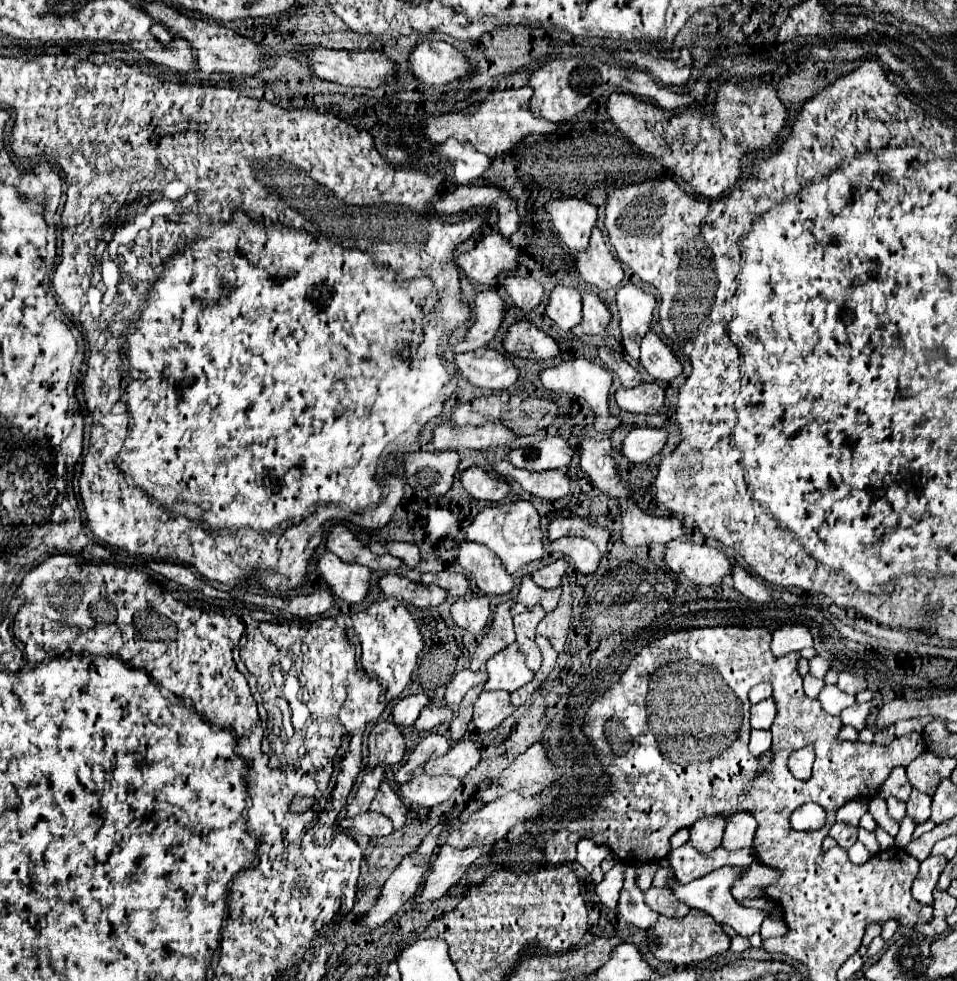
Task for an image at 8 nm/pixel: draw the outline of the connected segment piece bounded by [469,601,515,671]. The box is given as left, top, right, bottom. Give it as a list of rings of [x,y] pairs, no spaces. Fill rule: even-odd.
[[[505,601],[499,603],[493,615],[493,621],[487,629],[487,633],[483,635],[473,659],[471,659],[471,671],[479,671],[479,667],[497,651],[501,651],[503,647],[511,645],[515,641],[515,631],[513,631],[513,621],[511,621],[511,613],[509,609],[513,607],[513,601]]]

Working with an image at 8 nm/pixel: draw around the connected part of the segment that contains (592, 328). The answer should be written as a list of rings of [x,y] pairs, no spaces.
[[[583,293],[583,321],[573,329],[575,335],[599,335],[611,321],[605,303],[591,293]]]

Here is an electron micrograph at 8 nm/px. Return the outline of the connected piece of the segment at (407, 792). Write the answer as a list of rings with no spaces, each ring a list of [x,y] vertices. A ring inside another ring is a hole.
[[[417,775],[411,781],[403,783],[399,787],[401,797],[409,799],[411,803],[423,805],[423,807],[433,807],[443,801],[447,801],[453,791],[461,785],[459,779],[455,777],[429,777],[429,775]]]

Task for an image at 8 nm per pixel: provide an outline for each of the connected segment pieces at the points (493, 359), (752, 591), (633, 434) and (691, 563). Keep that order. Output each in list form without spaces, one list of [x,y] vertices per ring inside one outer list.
[[[475,349],[455,355],[455,363],[467,383],[481,389],[503,391],[517,381],[515,365],[493,349]]]
[[[733,561],[733,581],[735,581],[735,589],[739,593],[743,593],[745,597],[749,597],[755,603],[771,603],[773,595],[769,591],[767,585],[763,585],[761,581],[757,581],[753,575],[749,575],[741,565],[737,565]]]
[[[637,427],[629,431],[621,445],[621,455],[631,463],[645,463],[655,453],[663,449],[667,441],[667,433],[663,429],[649,429],[649,427]]]
[[[681,537],[666,545],[664,561],[673,572],[679,569],[695,585],[719,585],[731,575],[731,561],[723,551],[691,545]]]

